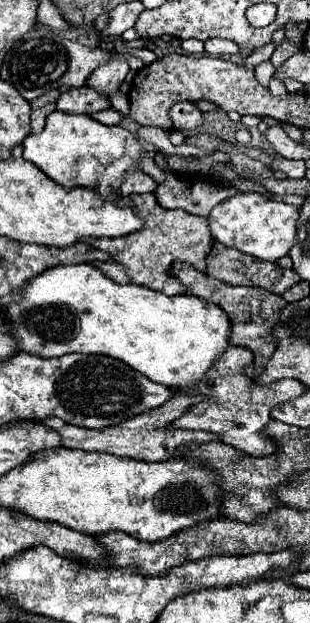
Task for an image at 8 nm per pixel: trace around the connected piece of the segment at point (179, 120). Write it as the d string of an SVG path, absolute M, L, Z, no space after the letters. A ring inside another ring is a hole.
M179 102L171 108L171 120L175 130L195 130L203 124L203 112L195 102Z

